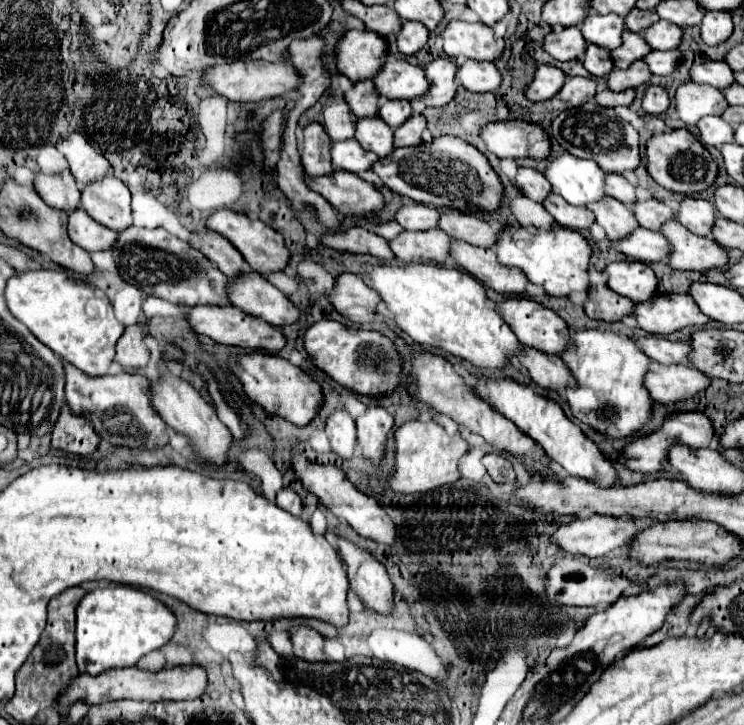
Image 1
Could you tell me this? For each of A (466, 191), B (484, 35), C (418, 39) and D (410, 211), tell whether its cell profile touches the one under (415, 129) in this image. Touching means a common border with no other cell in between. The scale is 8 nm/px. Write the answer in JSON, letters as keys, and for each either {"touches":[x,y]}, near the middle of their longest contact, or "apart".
{"A":{"touches":[409,146]},"B":"apart","C":"apart","D":"apart"}

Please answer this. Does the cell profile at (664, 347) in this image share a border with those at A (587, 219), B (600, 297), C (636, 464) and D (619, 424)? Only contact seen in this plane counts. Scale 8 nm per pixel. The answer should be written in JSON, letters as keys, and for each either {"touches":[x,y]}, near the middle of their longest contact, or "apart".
{"A":"apart","B":"apart","C":"apart","D":{"touches":[642,350]}}

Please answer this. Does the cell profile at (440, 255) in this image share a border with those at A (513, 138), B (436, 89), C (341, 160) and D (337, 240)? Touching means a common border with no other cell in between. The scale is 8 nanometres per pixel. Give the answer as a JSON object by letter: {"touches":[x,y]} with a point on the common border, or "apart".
{"A":"apart","B":"apart","C":"apart","D":{"touches":[392,251]}}

